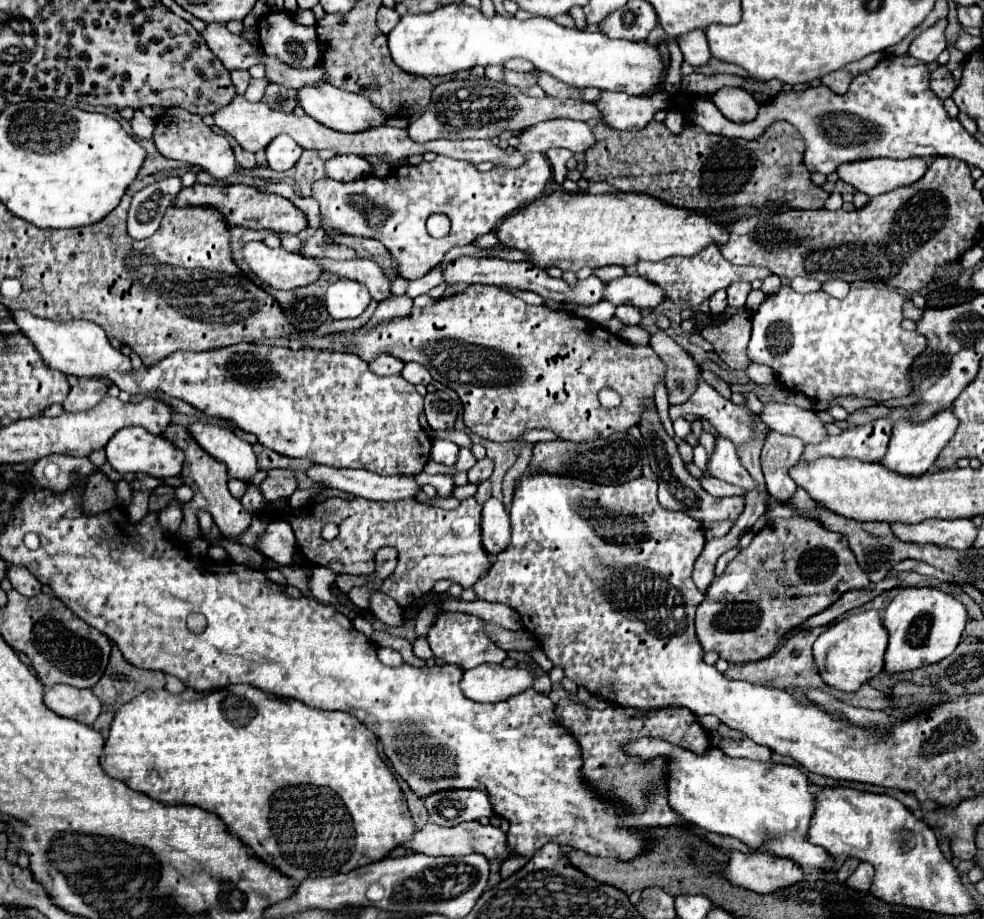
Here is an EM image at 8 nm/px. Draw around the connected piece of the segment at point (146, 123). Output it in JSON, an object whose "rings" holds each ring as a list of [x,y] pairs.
{"rings":[[[136,111],[136,115],[130,121],[130,125],[132,125],[132,131],[134,131],[134,135],[138,139],[148,139],[148,141],[152,139],[154,129],[156,129],[156,123],[152,119],[148,119],[142,111]]]}

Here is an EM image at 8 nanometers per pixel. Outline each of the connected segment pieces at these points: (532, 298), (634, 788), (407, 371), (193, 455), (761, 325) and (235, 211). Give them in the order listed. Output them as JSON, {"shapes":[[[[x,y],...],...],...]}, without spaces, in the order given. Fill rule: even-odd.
{"shapes":[[[[508,289],[508,291],[512,295],[516,295],[516,297],[520,297],[526,303],[534,303],[534,305],[542,305],[544,303],[544,299],[538,293],[534,293],[534,291],[522,291],[522,289]]],[[[564,697],[558,701],[556,709],[554,709],[556,721],[560,725],[564,725],[578,741],[580,749],[582,749],[582,777],[586,787],[596,793],[604,803],[612,803],[618,809],[624,809],[624,815],[618,817],[618,825],[620,827],[668,827],[678,823],[682,817],[680,813],[676,813],[670,803],[668,803],[668,761],[664,761],[662,757],[656,761],[640,761],[640,757],[628,755],[624,751],[624,747],[628,743],[634,743],[642,737],[652,737],[652,739],[662,739],[668,741],[672,745],[678,745],[682,749],[688,749],[692,753],[704,755],[710,749],[710,733],[700,725],[698,717],[686,709],[686,707],[664,707],[664,709],[650,709],[650,711],[642,711],[642,709],[632,709],[632,707],[620,707],[620,705],[608,705],[606,709],[598,711],[598,709],[588,709],[584,705],[574,703],[572,699]]],[[[406,363],[404,369],[402,369],[402,377],[404,377],[408,383],[412,383],[412,385],[416,385],[416,383],[428,385],[428,383],[432,381],[428,369],[426,369],[424,365],[420,365],[420,363]]],[[[168,425],[168,429],[162,433],[164,439],[168,439],[172,445],[176,445],[182,453],[184,453],[184,465],[182,465],[182,481],[194,491],[194,497],[190,503],[184,503],[182,505],[182,513],[184,513],[184,521],[180,525],[180,539],[184,541],[194,541],[198,537],[198,513],[200,511],[208,511],[214,519],[214,523],[218,525],[220,533],[230,539],[230,541],[236,541],[238,543],[238,537],[250,527],[250,511],[246,511],[242,507],[242,503],[238,499],[234,499],[226,487],[226,481],[228,481],[228,475],[226,475],[226,469],[224,465],[220,465],[218,461],[212,461],[212,457],[208,457],[198,445],[196,441],[192,441],[192,437],[188,437],[188,431],[186,427],[182,425]]],[[[855,281],[850,284],[850,293],[844,299],[836,299],[832,295],[828,295],[826,291],[816,291],[816,293],[796,293],[790,285],[782,285],[778,293],[774,295],[766,295],[766,299],[760,303],[758,311],[752,315],[752,337],[750,337],[750,345],[748,345],[748,357],[752,363],[764,363],[770,365],[776,373],[778,379],[794,391],[804,393],[810,399],[816,401],[828,401],[828,399],[836,399],[842,395],[854,395],[854,397],[868,397],[874,399],[878,403],[882,401],[890,401],[890,399],[898,399],[898,397],[906,397],[908,395],[908,365],[912,365],[912,357],[916,357],[916,353],[924,351],[924,337],[916,331],[904,331],[902,329],[902,303],[904,297],[893,287],[888,287],[884,283],[876,283],[876,281]]],[[[192,185],[184,187],[178,197],[172,201],[174,207],[214,207],[224,215],[224,221],[228,227],[244,227],[244,229],[268,229],[274,233],[294,233],[298,235],[300,231],[306,229],[308,221],[306,215],[294,207],[292,201],[280,197],[280,195],[270,195],[270,193],[260,193],[256,187],[250,185]]]]}

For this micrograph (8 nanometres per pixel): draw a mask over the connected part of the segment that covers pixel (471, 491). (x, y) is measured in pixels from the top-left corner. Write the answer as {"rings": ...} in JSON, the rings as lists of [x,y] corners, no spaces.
{"rings":[[[468,483],[464,486],[455,486],[453,489],[453,496],[462,501],[469,497],[473,497],[477,491],[477,485]]]}

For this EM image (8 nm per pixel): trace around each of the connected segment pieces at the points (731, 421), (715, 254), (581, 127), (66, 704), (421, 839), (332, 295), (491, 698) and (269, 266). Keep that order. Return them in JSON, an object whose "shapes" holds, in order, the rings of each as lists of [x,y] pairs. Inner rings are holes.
{"shapes":[[[[700,379],[696,393],[684,405],[670,407],[670,419],[678,419],[684,415],[698,415],[712,423],[712,427],[724,439],[732,441],[736,447],[748,445],[754,441],[754,423],[756,415],[746,405],[736,405],[724,397],[720,397],[710,385]]],[[[708,245],[704,247],[700,253],[696,253],[694,257],[670,257],[658,263],[638,263],[638,275],[652,281],[654,285],[658,285],[660,289],[664,289],[666,297],[678,305],[684,307],[696,307],[700,305],[704,299],[712,297],[716,291],[726,289],[730,283],[736,281],[754,281],[754,279],[764,279],[768,275],[772,275],[770,269],[764,267],[742,267],[742,265],[732,265],[730,261],[726,261],[724,257],[720,257],[720,251],[716,245]]],[[[570,119],[544,121],[540,125],[534,125],[518,133],[518,137],[520,137],[518,149],[522,153],[532,153],[532,151],[546,153],[552,147],[564,147],[570,149],[572,153],[584,153],[596,143],[588,123]]],[[[54,685],[44,689],[44,703],[56,715],[92,725],[100,715],[102,703],[92,689],[76,689],[70,685]]],[[[466,821],[462,825],[454,827],[440,827],[434,823],[426,823],[422,829],[418,829],[412,839],[402,843],[404,849],[410,849],[414,853],[424,853],[432,857],[442,857],[442,855],[470,855],[470,853],[480,853],[486,859],[498,859],[504,861],[510,855],[510,847],[506,843],[506,835],[492,825],[480,825],[478,821]],[[498,847],[498,853],[496,853]]],[[[338,279],[326,291],[326,309],[332,319],[354,319],[364,313],[368,303],[368,289],[350,279]]],[[[484,663],[464,671],[460,689],[468,699],[480,703],[496,703],[532,687],[532,673],[528,669],[506,669],[502,665]]],[[[262,241],[244,243],[242,257],[252,273],[274,289],[302,287],[316,281],[322,273],[314,259],[294,255],[284,249],[268,249]]]]}

